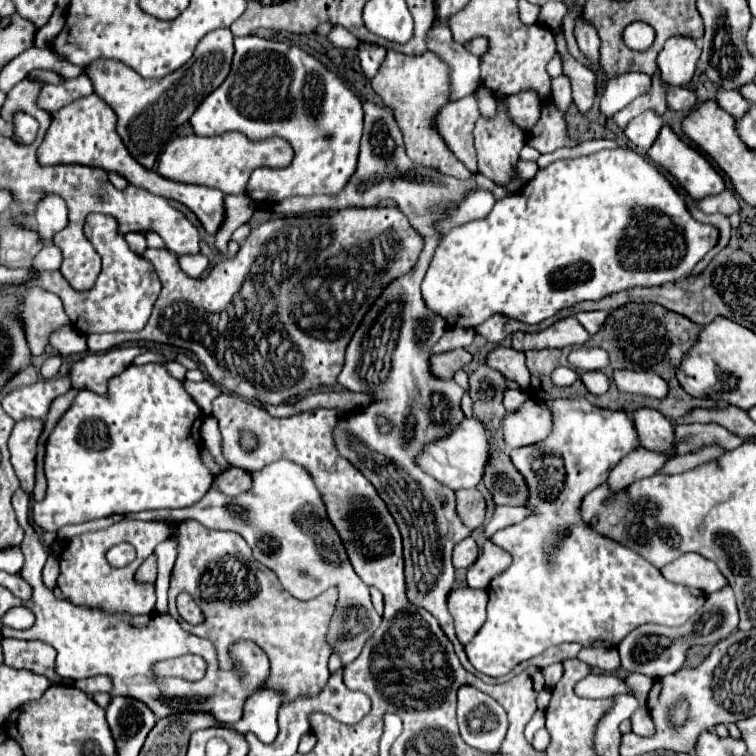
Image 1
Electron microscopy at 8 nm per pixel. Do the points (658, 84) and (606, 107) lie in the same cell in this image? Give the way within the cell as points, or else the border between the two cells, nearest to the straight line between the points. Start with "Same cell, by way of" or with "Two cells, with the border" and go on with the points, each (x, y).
Two cells, with the border (613, 118), (618, 111), (624, 110), (624, 107), (627, 107), (632, 101), (639, 98), (640, 95), (650, 90), (651, 76)

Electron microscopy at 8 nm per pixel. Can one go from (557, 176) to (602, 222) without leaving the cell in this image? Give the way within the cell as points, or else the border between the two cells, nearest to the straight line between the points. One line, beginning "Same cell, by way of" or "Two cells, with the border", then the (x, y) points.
Same cell, by way of (573, 184)

